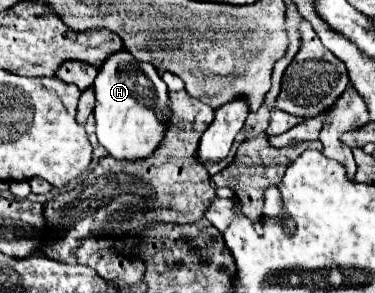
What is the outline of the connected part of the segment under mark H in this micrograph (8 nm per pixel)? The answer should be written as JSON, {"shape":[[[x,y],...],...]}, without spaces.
{"shape":[[[116,52],[102,62],[92,88],[96,96],[96,136],[108,154],[118,160],[150,156],[162,142],[168,120],[168,88],[158,70],[150,62],[136,60],[130,52]]]}

